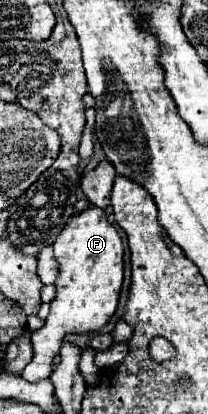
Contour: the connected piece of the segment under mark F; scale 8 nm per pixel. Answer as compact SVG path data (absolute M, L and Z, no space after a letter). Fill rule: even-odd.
M91 206L73 216L53 244L59 274L55 280L57 296L51 302L51 314L45 326L33 332L33 360L25 366L23 378L39 382L49 376L51 362L59 354L61 342L71 334L95 334L113 318L123 286L123 242L115 226L105 218L105 210Z

